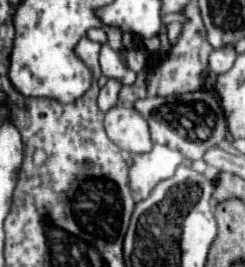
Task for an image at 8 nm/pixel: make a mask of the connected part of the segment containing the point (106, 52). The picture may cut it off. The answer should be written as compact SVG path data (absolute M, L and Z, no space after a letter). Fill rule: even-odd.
M107 43L101 45L99 65L101 65L103 75L109 77L109 79L117 79L117 81L123 83L123 85L133 85L133 83L135 83L135 73L121 63L117 51L113 51Z

